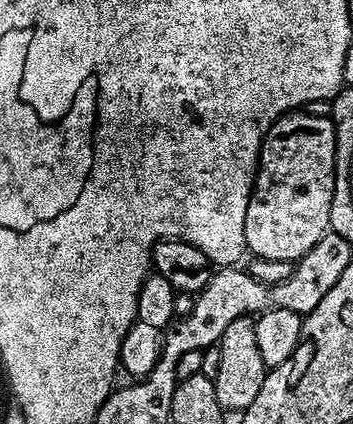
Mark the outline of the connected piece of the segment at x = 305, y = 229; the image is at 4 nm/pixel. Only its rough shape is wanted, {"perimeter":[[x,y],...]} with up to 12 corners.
{"perimeter":[[291,112],[262,142],[254,258],[297,263],[330,230],[334,119]]}

